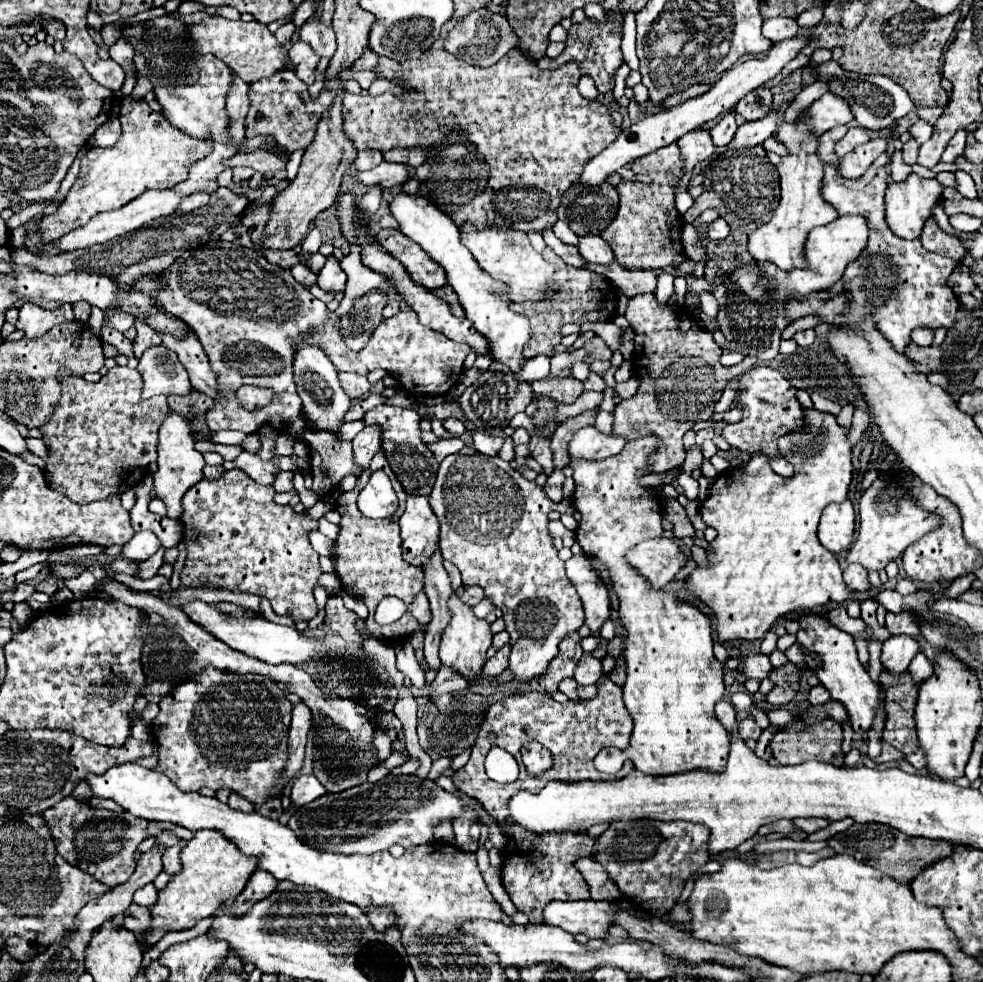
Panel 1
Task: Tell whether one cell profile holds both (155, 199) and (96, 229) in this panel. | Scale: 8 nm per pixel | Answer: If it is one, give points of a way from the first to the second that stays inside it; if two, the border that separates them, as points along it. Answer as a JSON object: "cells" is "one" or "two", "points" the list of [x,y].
{"cells":"one","points":[[125,216]]}

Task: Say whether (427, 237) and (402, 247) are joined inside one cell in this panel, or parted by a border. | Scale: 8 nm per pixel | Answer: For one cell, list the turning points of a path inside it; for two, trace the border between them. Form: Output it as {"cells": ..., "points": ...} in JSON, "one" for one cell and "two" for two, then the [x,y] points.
{"cells":"two","points":[[399,229],[407,238],[420,244],[423,250],[435,262],[443,266],[447,275],[448,285]]}

